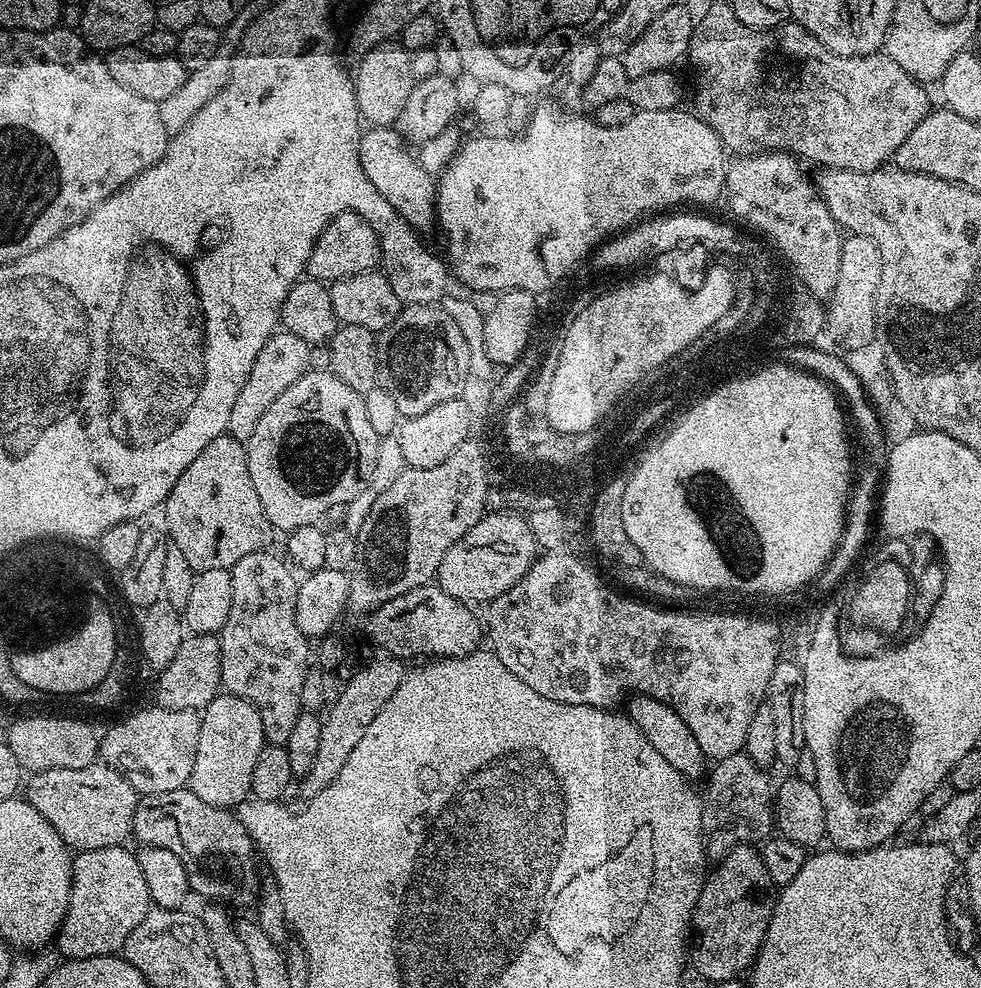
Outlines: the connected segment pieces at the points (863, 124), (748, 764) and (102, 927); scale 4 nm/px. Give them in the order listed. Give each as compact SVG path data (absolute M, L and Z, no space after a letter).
M728 2L710 5L704 17L695 21L686 60L700 75L695 115L716 131L725 149L733 148L739 154L775 150L813 160L821 169L874 172L895 157L898 146L914 134L914 126L930 111L928 92L924 89L927 87L913 80L883 51L871 52L869 56L834 54L795 22L785 22L771 30L751 28L738 22Z
M739 752L738 754L730 754L730 758L722 758L715 761L716 768L707 777L708 780L708 796L703 797L704 817L702 818L702 826L704 827L704 835L706 837L706 852L709 857L723 858L731 848L737 848L740 844L751 845L752 840L757 842L763 841L765 838L771 837L774 832L774 784L768 781L768 776L761 765L755 764L749 758L747 752Z
M117 846L81 852L72 861L72 893L68 899L68 912L60 926L61 957L85 960L95 956L111 956L124 947L126 938L134 926L146 918L152 904L146 890L146 878L142 878L142 866L138 866L136 852Z

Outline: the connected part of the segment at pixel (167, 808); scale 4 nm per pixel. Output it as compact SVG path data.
M191 787L145 795L136 806L132 836L140 839L141 845L162 846L162 850L178 854L178 858L182 858L182 866L186 866L189 889L195 895L197 892L205 896L205 901L227 902L233 909L251 909L257 903L258 852L253 845L249 825L235 811L202 802Z

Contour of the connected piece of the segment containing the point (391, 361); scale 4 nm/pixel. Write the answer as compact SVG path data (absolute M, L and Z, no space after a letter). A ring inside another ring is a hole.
M407 305L401 307L398 318L379 333L376 342L379 387L394 397L401 417L426 414L433 406L463 397L468 388L470 350L462 330L444 312L443 307Z

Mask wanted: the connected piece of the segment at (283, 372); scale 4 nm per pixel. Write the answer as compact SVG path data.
M283 330L273 332L272 337L258 350L258 358L254 358L254 366L250 366L250 374L246 378L242 390L238 390L238 398L230 409L230 418L226 421L227 435L235 440L246 442L254 434L258 422L266 415L266 410L274 406L275 400L282 398L294 382L301 380L309 372L310 346L302 342L295 334Z

